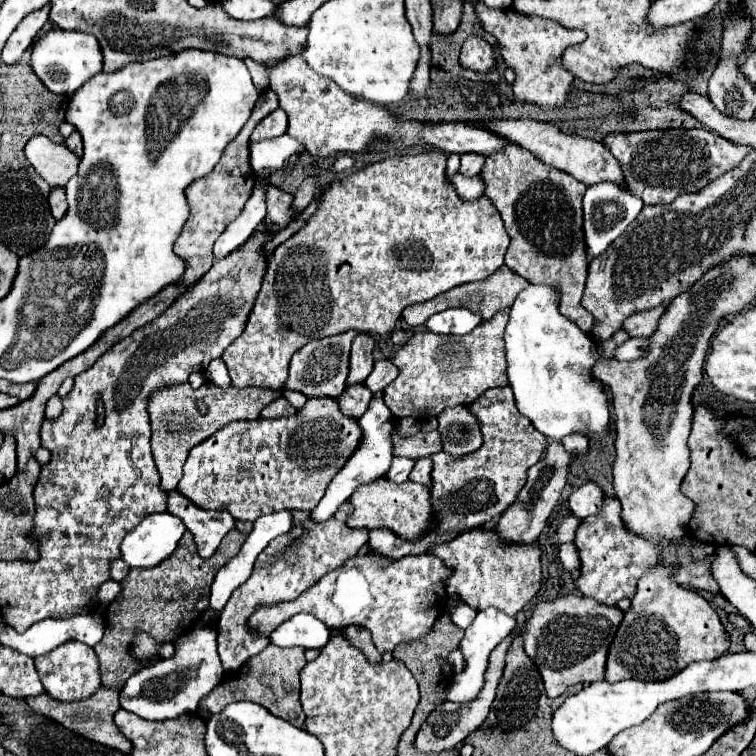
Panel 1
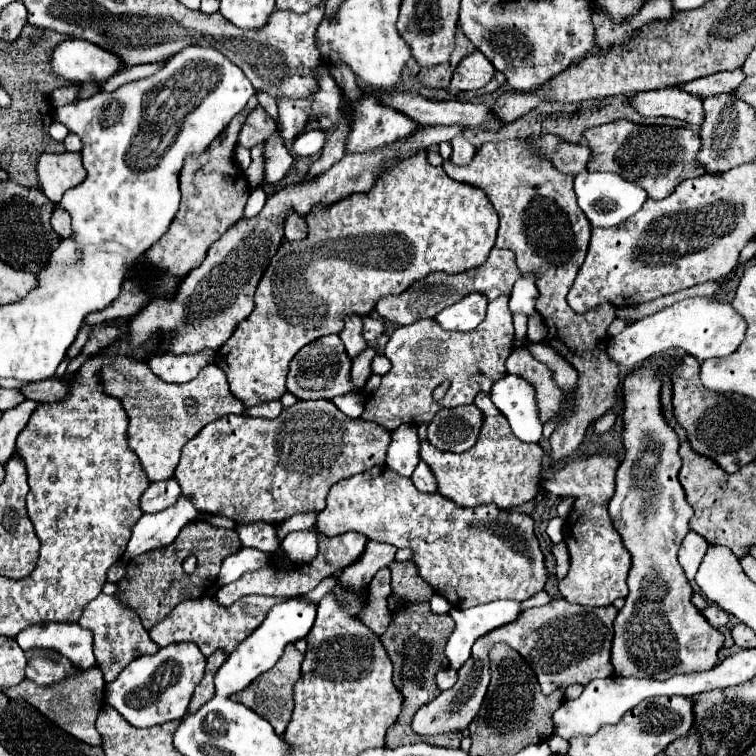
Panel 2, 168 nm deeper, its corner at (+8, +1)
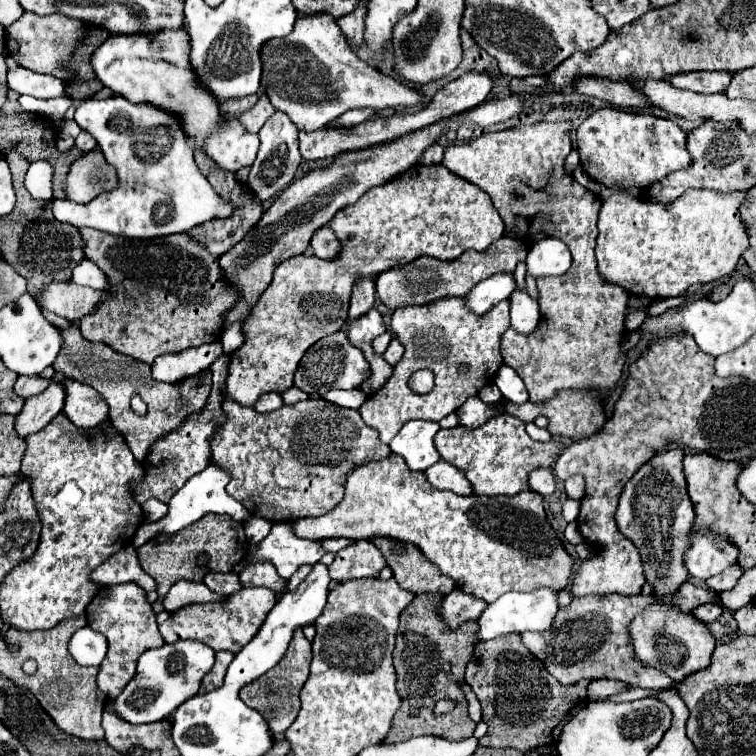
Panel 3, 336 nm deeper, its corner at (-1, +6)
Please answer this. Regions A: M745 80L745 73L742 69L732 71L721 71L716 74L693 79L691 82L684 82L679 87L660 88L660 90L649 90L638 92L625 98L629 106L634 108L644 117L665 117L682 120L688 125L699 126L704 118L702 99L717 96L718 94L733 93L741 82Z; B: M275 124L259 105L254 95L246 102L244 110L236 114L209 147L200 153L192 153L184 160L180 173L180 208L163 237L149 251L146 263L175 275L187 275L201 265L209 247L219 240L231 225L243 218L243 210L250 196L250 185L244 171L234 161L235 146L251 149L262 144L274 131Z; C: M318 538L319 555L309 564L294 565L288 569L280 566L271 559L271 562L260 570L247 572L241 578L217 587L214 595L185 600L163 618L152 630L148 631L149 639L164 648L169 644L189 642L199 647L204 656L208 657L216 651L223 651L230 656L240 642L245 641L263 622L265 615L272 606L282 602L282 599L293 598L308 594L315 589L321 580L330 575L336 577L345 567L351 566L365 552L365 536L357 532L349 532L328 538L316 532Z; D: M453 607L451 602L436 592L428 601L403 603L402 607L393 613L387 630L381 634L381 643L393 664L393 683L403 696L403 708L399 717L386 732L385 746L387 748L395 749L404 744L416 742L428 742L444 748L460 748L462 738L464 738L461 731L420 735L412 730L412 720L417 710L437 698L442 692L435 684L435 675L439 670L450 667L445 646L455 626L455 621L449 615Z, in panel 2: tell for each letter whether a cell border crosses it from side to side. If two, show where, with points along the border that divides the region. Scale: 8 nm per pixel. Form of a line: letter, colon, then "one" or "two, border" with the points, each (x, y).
A: two, border (677, 89), (690, 93), (702, 98)
B: two, border (258, 105), (246, 116), (242, 123), (237, 135), (238, 144)
C: two, border (214, 594), (222, 606), (230, 605), (239, 597), (249, 594), (269, 595), (281, 599)
D: two, border (428, 600), (430, 608), (435, 613), (448, 614)

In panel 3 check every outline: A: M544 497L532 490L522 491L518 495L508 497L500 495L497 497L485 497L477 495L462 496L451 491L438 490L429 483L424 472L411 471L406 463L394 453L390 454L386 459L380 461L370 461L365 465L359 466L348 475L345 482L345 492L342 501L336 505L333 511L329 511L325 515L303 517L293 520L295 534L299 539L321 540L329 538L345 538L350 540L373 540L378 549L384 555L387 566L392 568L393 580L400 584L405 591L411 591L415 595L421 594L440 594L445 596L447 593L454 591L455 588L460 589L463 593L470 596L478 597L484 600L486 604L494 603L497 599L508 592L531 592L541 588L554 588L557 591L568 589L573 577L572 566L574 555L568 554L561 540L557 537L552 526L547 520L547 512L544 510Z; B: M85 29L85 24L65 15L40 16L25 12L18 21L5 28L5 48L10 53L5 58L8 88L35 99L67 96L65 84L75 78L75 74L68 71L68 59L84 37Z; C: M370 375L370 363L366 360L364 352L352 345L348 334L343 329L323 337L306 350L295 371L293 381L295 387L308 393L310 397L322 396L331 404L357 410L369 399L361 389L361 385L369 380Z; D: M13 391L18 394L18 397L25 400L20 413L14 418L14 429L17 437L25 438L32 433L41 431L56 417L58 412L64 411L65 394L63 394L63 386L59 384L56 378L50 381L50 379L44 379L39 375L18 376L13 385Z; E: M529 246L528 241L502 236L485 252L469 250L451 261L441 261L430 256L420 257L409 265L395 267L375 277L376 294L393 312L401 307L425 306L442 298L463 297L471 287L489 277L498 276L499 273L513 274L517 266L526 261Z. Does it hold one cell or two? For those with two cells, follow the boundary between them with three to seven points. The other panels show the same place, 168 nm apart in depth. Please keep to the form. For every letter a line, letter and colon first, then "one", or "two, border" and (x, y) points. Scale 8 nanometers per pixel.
A: two, border (372, 539), (375, 536), (386, 536), (410, 542), (440, 572), (449, 577), (456, 587)
B: two, border (10, 54), (21, 66), (34, 71), (53, 74), (66, 82)
C: two, border (360, 388), (334, 388), (320, 395)
D: two, border (51, 381), (43, 390), (29, 396), (25, 400)
E: one

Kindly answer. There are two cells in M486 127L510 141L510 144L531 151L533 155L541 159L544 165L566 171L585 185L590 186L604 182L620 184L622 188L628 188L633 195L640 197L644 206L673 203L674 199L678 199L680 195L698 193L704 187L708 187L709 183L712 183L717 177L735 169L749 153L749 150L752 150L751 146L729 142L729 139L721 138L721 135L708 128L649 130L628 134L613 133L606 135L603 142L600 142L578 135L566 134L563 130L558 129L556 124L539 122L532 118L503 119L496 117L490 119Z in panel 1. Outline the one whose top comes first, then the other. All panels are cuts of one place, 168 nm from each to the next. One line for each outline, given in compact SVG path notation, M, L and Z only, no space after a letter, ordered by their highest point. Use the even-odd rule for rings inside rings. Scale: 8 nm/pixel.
M496 117L490 119L486 127L510 141L510 144L531 151L533 155L541 159L544 165L566 171L585 185L608 182L620 184L622 188L626 188L620 163L613 158L613 154L604 142L566 134L563 130L558 129L556 124L539 122L532 118L503 119Z
M708 128L649 130L638 133L606 135L604 144L609 148L613 158L620 163L626 188L636 197L640 197L644 206L673 203L680 195L698 193L708 187L717 177L735 169L746 157L751 146L739 145L721 138Z

